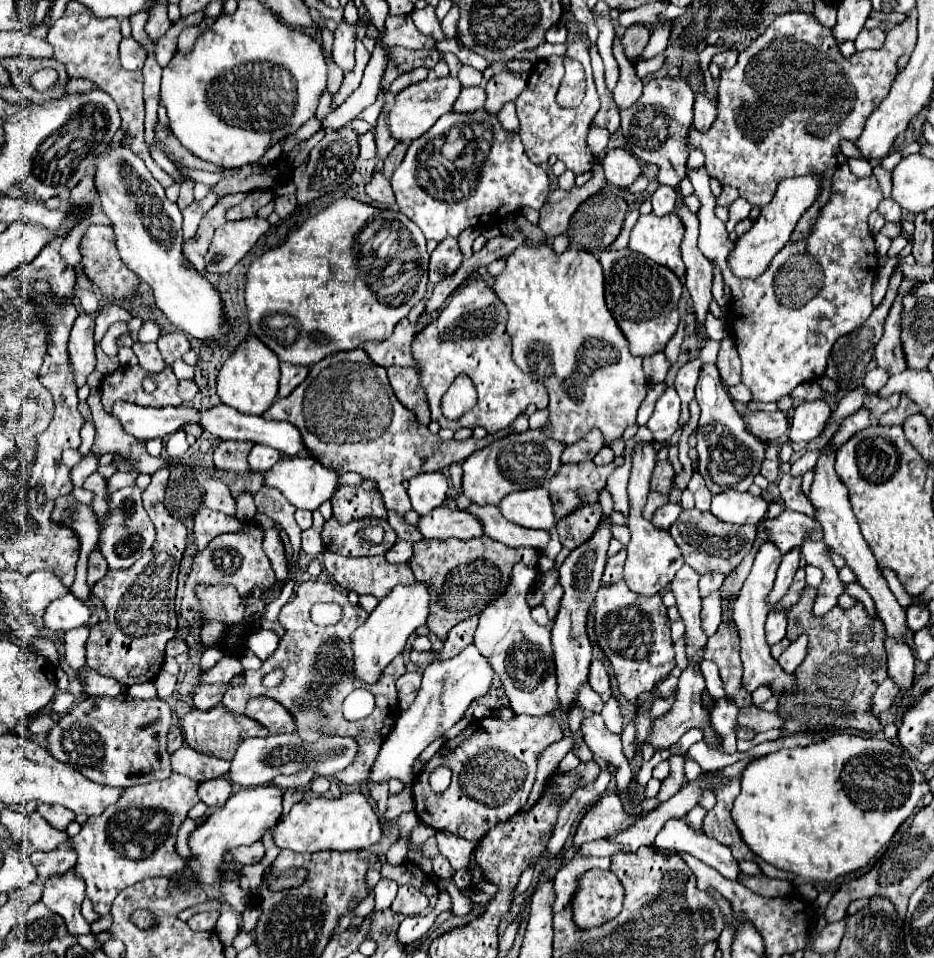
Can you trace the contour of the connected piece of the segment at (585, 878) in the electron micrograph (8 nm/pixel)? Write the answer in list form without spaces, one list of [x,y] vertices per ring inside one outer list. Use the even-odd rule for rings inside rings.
[[[605,870],[581,876],[573,894],[573,920],[579,928],[595,928],[615,918],[623,906],[621,882]]]

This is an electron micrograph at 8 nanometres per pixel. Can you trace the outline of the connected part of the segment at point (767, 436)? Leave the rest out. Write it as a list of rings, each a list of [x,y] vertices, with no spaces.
[[[745,410],[741,414],[745,418],[745,424],[749,426],[749,432],[753,432],[753,436],[757,436],[761,442],[771,442],[781,438],[787,428],[789,428],[789,420],[783,412],[749,412]]]

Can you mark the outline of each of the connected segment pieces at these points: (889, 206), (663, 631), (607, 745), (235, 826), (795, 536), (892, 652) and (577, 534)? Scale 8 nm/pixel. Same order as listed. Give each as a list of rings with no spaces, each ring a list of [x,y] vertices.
[[[885,198],[877,212],[887,220],[887,222],[901,222],[901,206],[897,206],[897,202],[893,202],[891,198]]]
[[[621,580],[613,586],[601,586],[601,590],[597,590],[593,616],[597,646],[609,660],[619,694],[639,708],[639,694],[649,692],[653,686],[657,686],[657,682],[661,682],[663,676],[675,668],[675,650],[671,644],[667,608],[659,594],[649,598],[633,594]]]
[[[593,714],[581,722],[581,732],[585,736],[585,744],[591,748],[593,754],[601,756],[603,760],[615,764],[617,768],[617,786],[621,794],[629,792],[629,762],[623,756],[621,738],[613,732],[609,732],[603,724],[601,714]]]
[[[257,786],[257,788],[245,788],[237,790],[223,808],[217,808],[189,838],[191,852],[197,856],[197,860],[187,860],[187,866],[195,872],[195,884],[213,884],[221,878],[219,866],[225,862],[225,852],[235,846],[249,846],[253,842],[259,842],[263,834],[277,824],[281,818],[281,806],[283,802],[283,790],[277,786]]]
[[[783,510],[773,520],[765,518],[761,526],[765,528],[763,542],[773,542],[783,554],[795,546],[801,546],[803,536],[811,536],[813,540],[823,540],[823,530],[813,518],[791,510]]]
[[[885,638],[885,652],[889,660],[889,678],[895,680],[895,684],[901,686],[901,690],[907,690],[913,684],[913,664],[915,656],[907,642],[897,642],[895,638]]]
[[[597,502],[597,504],[585,504],[569,518],[563,518],[557,524],[563,548],[575,550],[577,546],[581,546],[581,542],[587,542],[593,536],[593,530],[597,530],[597,526],[601,524],[601,516],[603,516],[601,504]]]

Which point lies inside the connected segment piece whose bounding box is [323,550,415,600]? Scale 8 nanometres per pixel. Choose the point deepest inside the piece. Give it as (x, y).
(373, 575)

